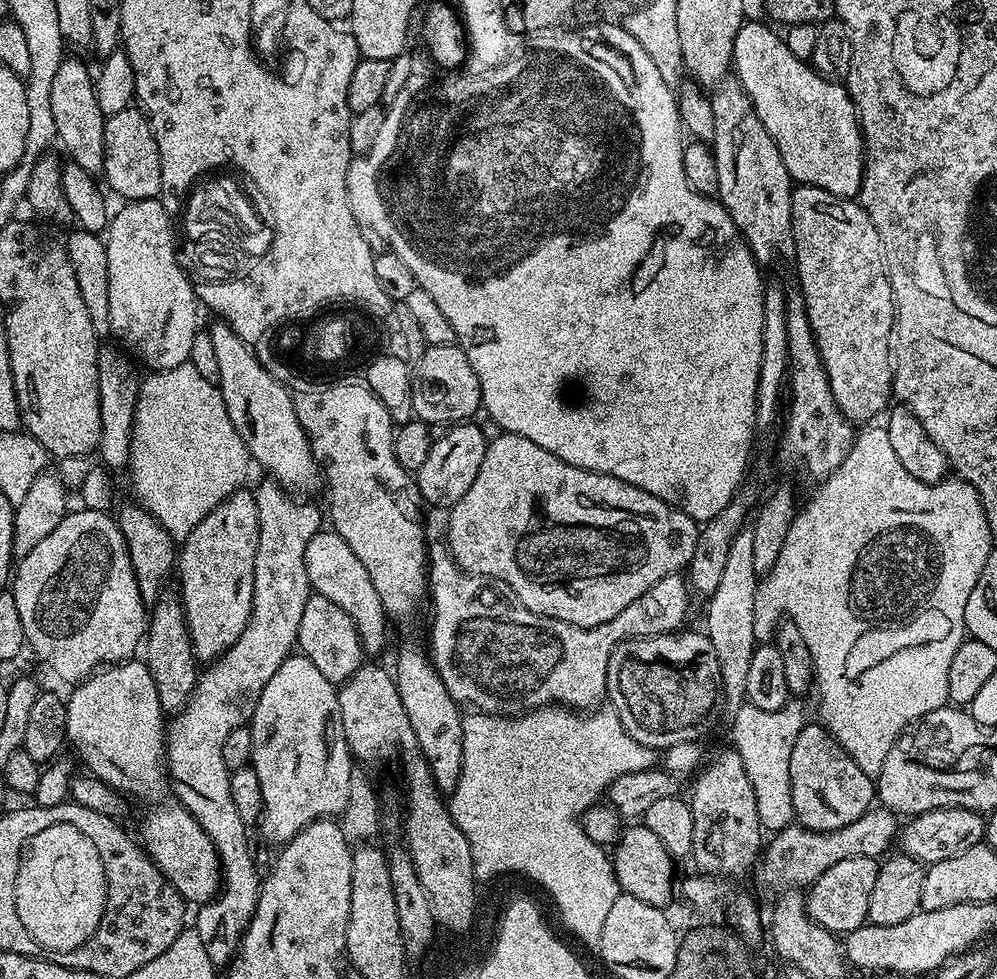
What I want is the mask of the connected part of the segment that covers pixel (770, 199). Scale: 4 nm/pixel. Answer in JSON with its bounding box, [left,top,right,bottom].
[710,78,794,266]

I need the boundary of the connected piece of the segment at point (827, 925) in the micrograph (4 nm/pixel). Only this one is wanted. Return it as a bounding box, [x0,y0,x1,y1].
[807,858,880,934]

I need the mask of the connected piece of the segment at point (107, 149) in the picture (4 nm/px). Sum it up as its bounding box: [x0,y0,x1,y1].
[103,106,162,201]

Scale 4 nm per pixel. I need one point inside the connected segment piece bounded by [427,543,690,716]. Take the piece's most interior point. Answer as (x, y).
(494, 655)

